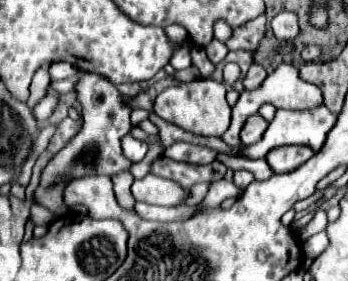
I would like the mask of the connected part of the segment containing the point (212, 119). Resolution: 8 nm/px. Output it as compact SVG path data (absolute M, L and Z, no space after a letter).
M197 79L195 83L181 83L165 89L159 93L153 105L156 115L173 125L179 125L185 131L201 133L201 135L215 135L221 137L231 121L231 107L225 101L225 85L213 79Z

